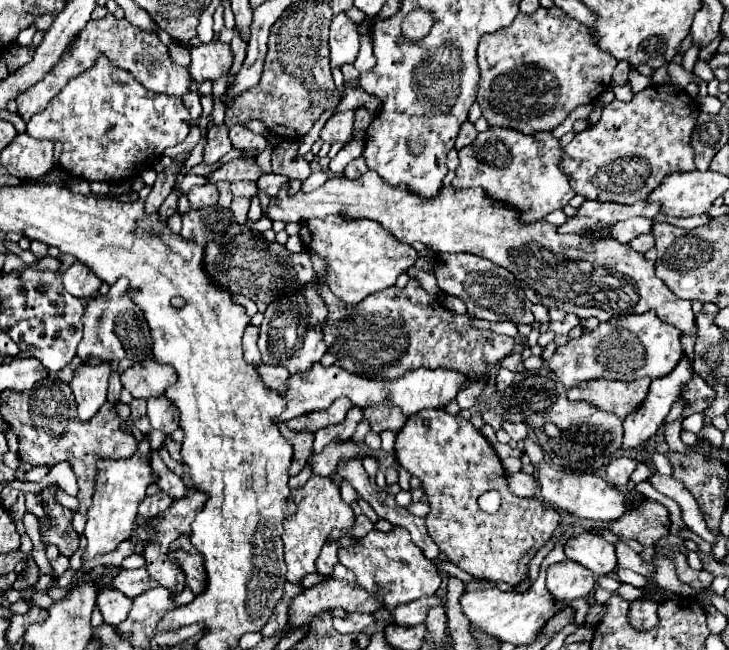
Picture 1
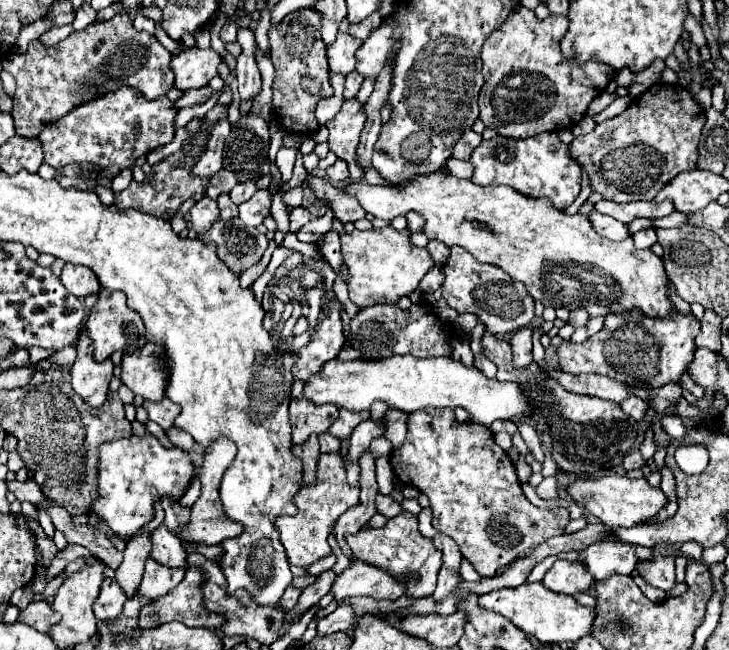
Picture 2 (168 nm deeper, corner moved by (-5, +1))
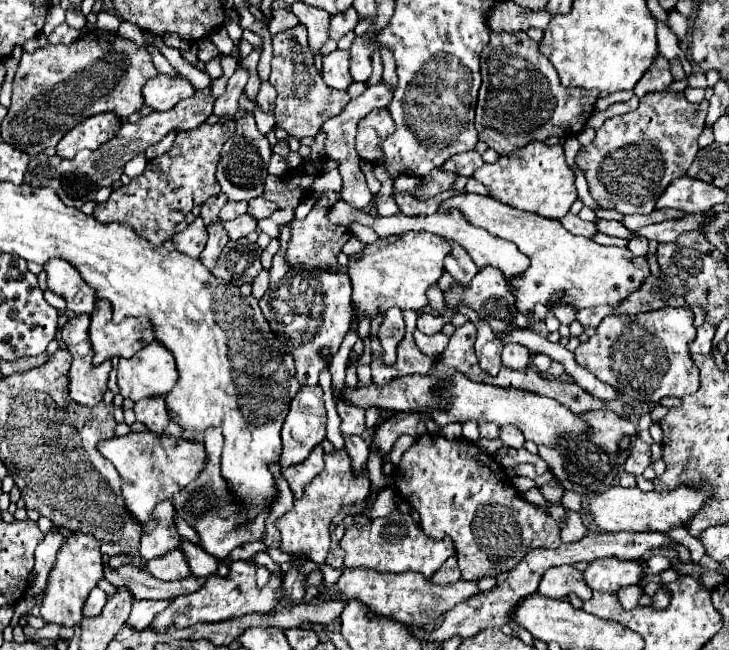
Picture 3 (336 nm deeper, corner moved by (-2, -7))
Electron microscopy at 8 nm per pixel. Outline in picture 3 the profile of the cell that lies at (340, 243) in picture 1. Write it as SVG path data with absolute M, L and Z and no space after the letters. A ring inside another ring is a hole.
M406 233L402 237L386 237L386 239L378 239L376 243L368 245L360 255L350 257L348 263L348 273L352 279L352 299L356 303L356 313L368 313L370 317L374 317L376 313L386 313L390 307L398 307L398 309L424 309L428 305L428 297L426 291L438 283L438 279L442 277L444 271L444 259L446 255L452 251L450 243L438 235L432 233Z

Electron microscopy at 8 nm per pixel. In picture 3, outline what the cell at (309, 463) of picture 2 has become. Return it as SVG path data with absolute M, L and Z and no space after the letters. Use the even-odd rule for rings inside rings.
M318 445L318 447L310 453L310 457L308 457L306 461L302 461L300 465L282 469L282 475L284 475L284 479L288 481L294 499L300 499L302 493L304 493L304 487L324 469L324 459L322 459L322 457L324 457L324 451L322 451L322 447Z

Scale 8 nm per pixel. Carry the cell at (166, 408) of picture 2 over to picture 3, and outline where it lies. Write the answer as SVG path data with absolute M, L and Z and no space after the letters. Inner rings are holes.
M164 397L136 401L134 413L136 413L136 419L140 423L144 423L150 431L154 431L158 435L164 433L168 421L170 421L170 413L168 413L168 407L164 403Z

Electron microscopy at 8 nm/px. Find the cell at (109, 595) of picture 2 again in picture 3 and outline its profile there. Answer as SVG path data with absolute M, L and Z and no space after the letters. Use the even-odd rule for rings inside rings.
M94 587L84 603L84 617L96 617L102 613L104 609L104 603L106 603L106 593L100 591L98 587Z

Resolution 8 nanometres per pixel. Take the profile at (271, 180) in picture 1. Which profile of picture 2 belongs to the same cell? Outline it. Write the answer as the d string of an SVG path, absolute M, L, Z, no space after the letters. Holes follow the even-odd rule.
M259 189L249 201L239 205L239 219L249 227L261 225L263 219L271 213L271 199L271 189Z

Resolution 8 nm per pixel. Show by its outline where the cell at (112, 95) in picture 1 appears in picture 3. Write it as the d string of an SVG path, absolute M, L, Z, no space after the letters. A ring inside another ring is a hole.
M100 113L92 119L84 119L84 123L76 125L64 139L58 143L56 155L62 159L72 159L80 149L98 149L102 143L112 139L120 129L120 119L114 113Z

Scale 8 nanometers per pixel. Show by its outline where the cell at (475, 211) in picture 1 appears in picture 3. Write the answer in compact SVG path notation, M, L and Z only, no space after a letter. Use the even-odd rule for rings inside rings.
M464 191L444 201L438 213L446 213L452 207L460 209L464 217L476 227L482 227L492 235L516 243L516 247L530 257L530 267L526 269L526 273L522 277L512 279L512 285L516 289L516 307L520 313L532 311L536 303L546 305L550 295L556 291L566 291L562 301L572 303L578 309L596 305L616 305L642 285L642 277L650 275L646 257L632 257L632 253L626 247L604 247L594 243L592 239L576 237L568 233L556 219L514 209L496 201L494 197L482 197Z

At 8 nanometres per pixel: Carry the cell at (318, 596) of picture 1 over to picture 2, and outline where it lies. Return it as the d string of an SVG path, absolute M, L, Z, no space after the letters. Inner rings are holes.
M353 559L353 563L333 581L331 593L337 601L359 595L367 595L379 601L397 601L401 595L405 595L405 587L401 581L393 579L385 571L379 571L359 559Z

